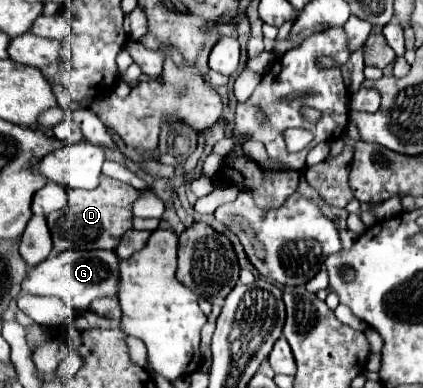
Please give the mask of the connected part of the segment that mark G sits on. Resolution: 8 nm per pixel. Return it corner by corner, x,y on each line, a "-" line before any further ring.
93,249
93,251
63,251
49,255
39,265
31,267
27,279
23,281
23,291
31,295
53,295
65,301
71,309
89,307
97,297
113,297
117,293
119,281
119,259
113,251

